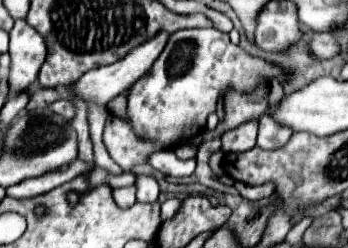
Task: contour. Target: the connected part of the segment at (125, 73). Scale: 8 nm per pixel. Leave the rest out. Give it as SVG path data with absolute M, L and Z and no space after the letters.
M160 30L160 32L156 32L150 40L146 40L146 42L140 44L140 46L136 46L134 50L130 50L124 58L116 60L114 64L98 66L98 68L86 72L86 74L74 84L76 92L78 92L84 100L94 100L96 104L106 106L106 102L110 102L110 98L118 96L122 90L126 90L128 86L132 86L136 80L140 80L140 78L152 68L152 64L156 62L156 58L158 58L160 52L164 50L164 46L166 46L166 42L168 42L168 36L170 36L168 32Z

